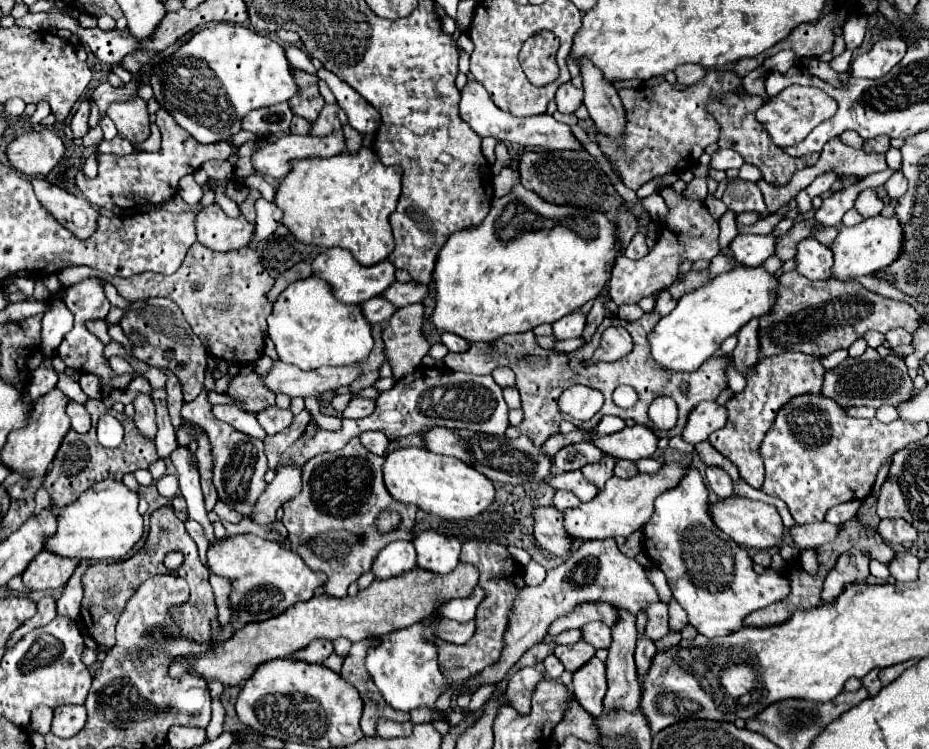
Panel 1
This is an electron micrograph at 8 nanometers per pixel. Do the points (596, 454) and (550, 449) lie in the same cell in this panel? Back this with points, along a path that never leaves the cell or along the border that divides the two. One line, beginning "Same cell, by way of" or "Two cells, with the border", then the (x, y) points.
Two cells, with the border (552, 462), (563, 447), (589, 439)

